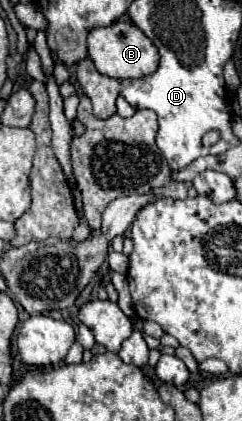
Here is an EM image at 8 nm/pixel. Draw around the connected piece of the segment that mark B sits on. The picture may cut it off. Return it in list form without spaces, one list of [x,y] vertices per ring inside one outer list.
[[[115,21],[109,27],[97,27],[89,33],[89,57],[93,59],[99,73],[113,79],[139,79],[157,71],[159,51],[153,41],[133,23]]]

